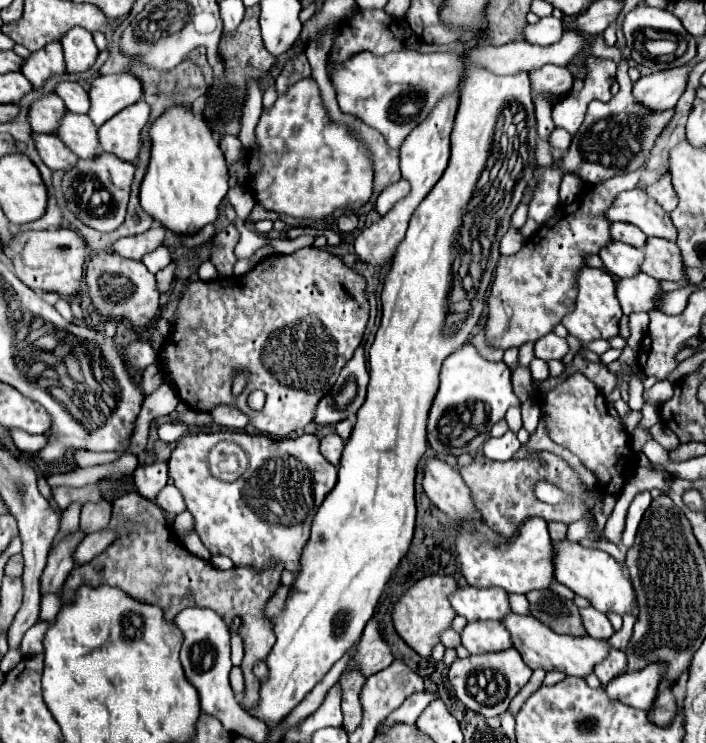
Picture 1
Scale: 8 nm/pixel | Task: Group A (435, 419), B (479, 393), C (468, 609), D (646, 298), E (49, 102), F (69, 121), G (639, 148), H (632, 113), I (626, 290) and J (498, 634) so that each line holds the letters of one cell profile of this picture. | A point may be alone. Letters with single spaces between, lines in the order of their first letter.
A B
C
D I
E
F
G H
J

